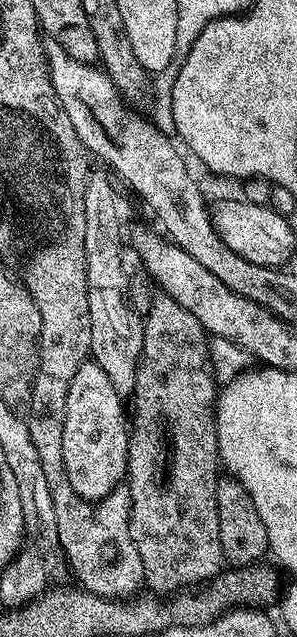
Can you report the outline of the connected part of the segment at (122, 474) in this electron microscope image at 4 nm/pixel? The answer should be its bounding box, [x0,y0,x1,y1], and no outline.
[62,361,130,501]

